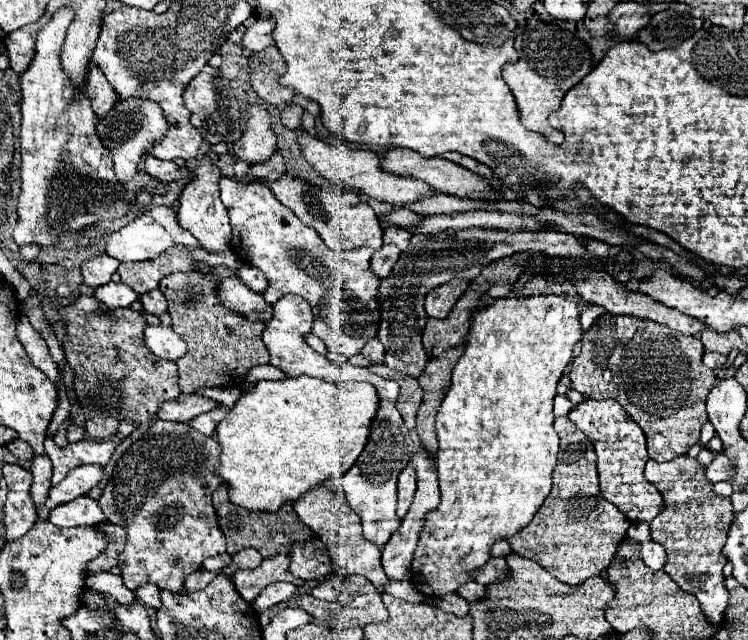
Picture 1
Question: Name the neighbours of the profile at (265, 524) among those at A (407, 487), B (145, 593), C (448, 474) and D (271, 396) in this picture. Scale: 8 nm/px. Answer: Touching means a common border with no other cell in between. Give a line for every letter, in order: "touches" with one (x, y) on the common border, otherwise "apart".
A: apart
B: apart
C: apart
D: touches (246, 507)

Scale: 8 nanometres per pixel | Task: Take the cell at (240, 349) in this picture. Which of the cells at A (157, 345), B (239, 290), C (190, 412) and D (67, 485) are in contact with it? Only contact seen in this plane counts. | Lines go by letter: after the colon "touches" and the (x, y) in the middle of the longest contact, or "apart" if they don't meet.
A: touches (183, 341)
B: touches (231, 310)
C: touches (188, 393)
D: apart

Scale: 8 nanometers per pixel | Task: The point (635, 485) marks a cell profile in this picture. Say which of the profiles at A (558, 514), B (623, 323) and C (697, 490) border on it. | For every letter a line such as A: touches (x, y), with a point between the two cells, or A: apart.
A: touches (597, 470)
B: touches (629, 415)
C: touches (657, 489)

